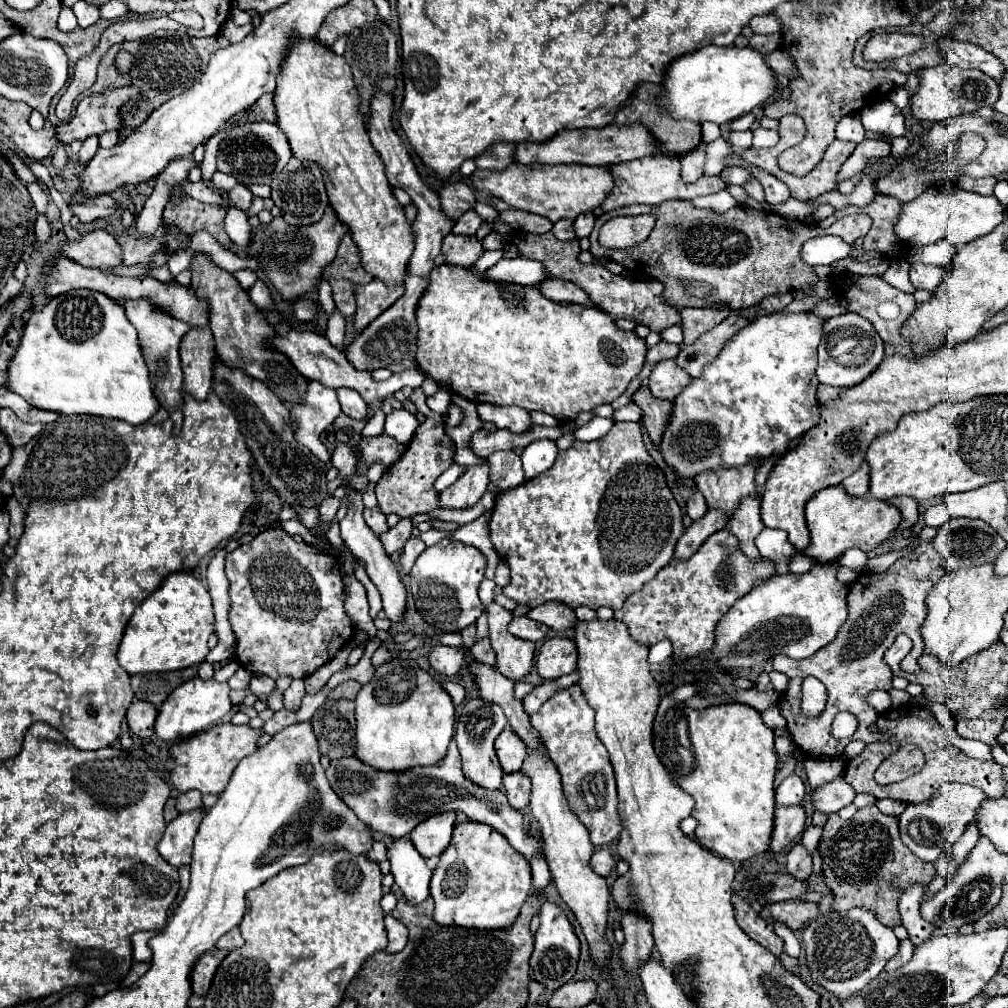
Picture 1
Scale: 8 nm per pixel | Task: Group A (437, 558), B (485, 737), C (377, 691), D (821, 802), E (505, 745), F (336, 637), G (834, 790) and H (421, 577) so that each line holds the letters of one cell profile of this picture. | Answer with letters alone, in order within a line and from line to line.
A H
B
C
D G
E
F

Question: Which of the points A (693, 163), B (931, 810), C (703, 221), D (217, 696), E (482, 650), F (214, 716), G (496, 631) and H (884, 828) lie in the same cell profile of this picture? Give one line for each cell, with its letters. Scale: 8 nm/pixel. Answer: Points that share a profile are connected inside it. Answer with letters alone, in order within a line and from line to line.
A
B
C
D F
E
G
H

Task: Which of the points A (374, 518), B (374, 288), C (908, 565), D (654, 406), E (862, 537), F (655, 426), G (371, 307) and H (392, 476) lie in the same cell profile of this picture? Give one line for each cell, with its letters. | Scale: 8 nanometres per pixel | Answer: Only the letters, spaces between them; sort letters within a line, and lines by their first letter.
A
B G
C
D F
E
H

